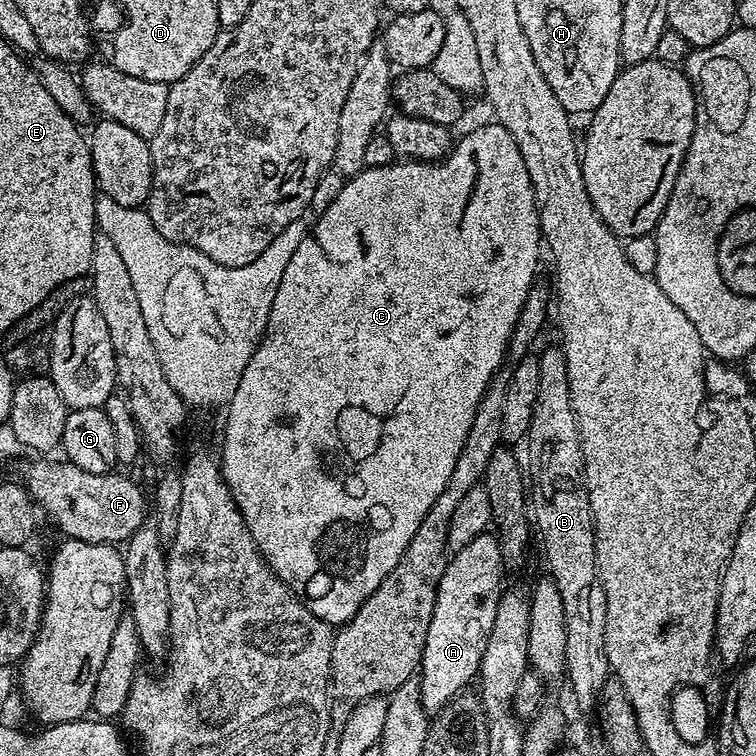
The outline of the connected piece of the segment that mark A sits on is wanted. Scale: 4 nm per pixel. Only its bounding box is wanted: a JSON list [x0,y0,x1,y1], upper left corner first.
[418,534,506,712]

